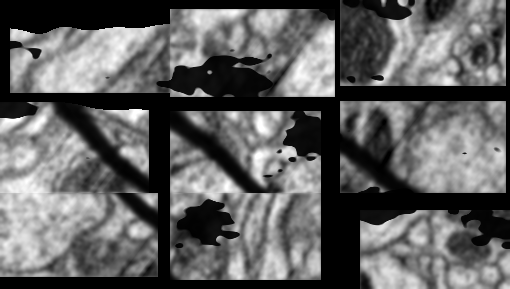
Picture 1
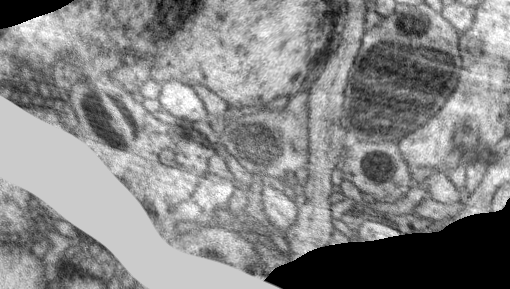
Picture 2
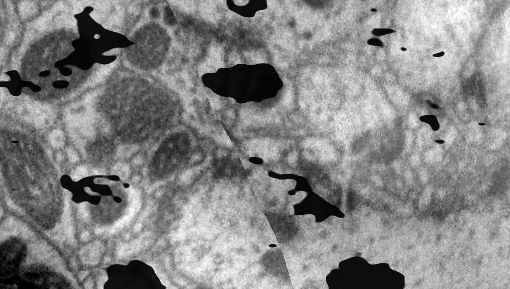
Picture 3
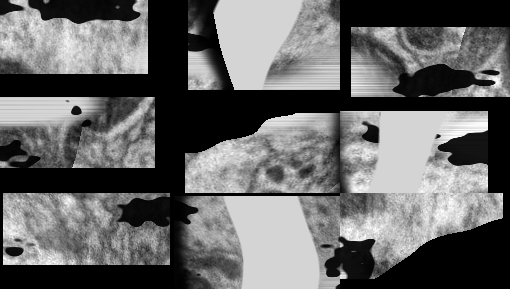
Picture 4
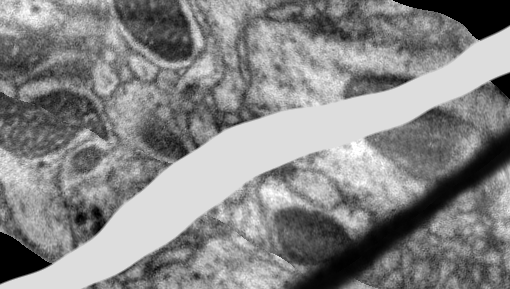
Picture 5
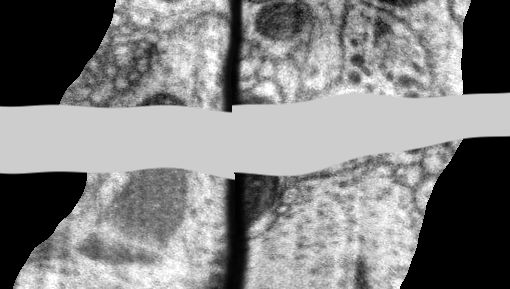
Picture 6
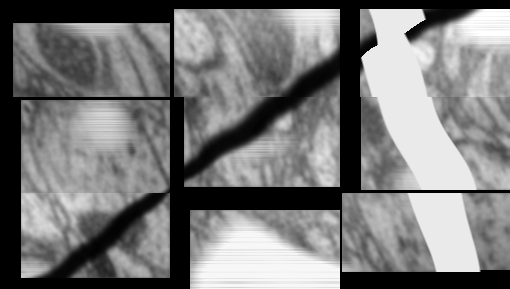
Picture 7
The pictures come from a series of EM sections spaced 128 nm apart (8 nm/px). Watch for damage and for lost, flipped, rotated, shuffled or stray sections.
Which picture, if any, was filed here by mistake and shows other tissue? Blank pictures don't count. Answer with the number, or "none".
7

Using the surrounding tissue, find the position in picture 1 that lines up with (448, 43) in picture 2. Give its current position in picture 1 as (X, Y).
(449, 218)

